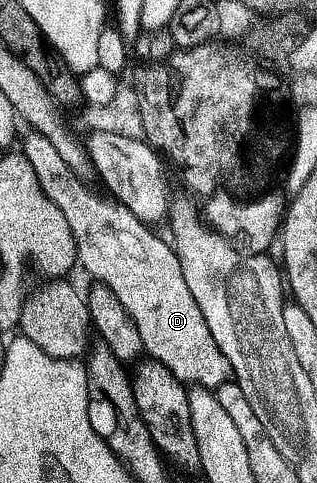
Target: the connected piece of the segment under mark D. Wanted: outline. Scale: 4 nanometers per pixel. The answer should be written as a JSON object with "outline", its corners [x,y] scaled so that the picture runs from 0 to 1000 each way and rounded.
{"outline":[[[85,273],[69,315],[107,346],[136,400],[196,437],[215,455],[224,482],[246,511],[249,542],[297,573],[297,582],[338,590],[366,607],[442,689],[457,729],[527,760],[587,797],[688,807],[735,787],[726,747],[697,731],[644,650],[631,644],[612,609],[574,563],[568,540],[546,509],[517,503],[464,464],[454,464],[385,424],[297,400],[243,362],[237,348],[196,329],[158,288],[120,273]]]}

